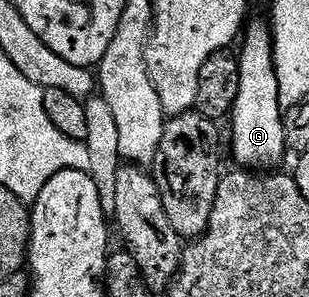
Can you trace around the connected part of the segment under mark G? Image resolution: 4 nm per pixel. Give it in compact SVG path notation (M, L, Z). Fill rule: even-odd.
M250 22L244 28L240 40L241 51L237 55L239 65L239 93L235 97L235 105L231 112L233 119L233 159L238 168L248 169L254 173L269 173L284 161L287 156L285 146L285 120L283 108L279 101L279 79L275 73L275 57L273 56L273 28L268 22Z

